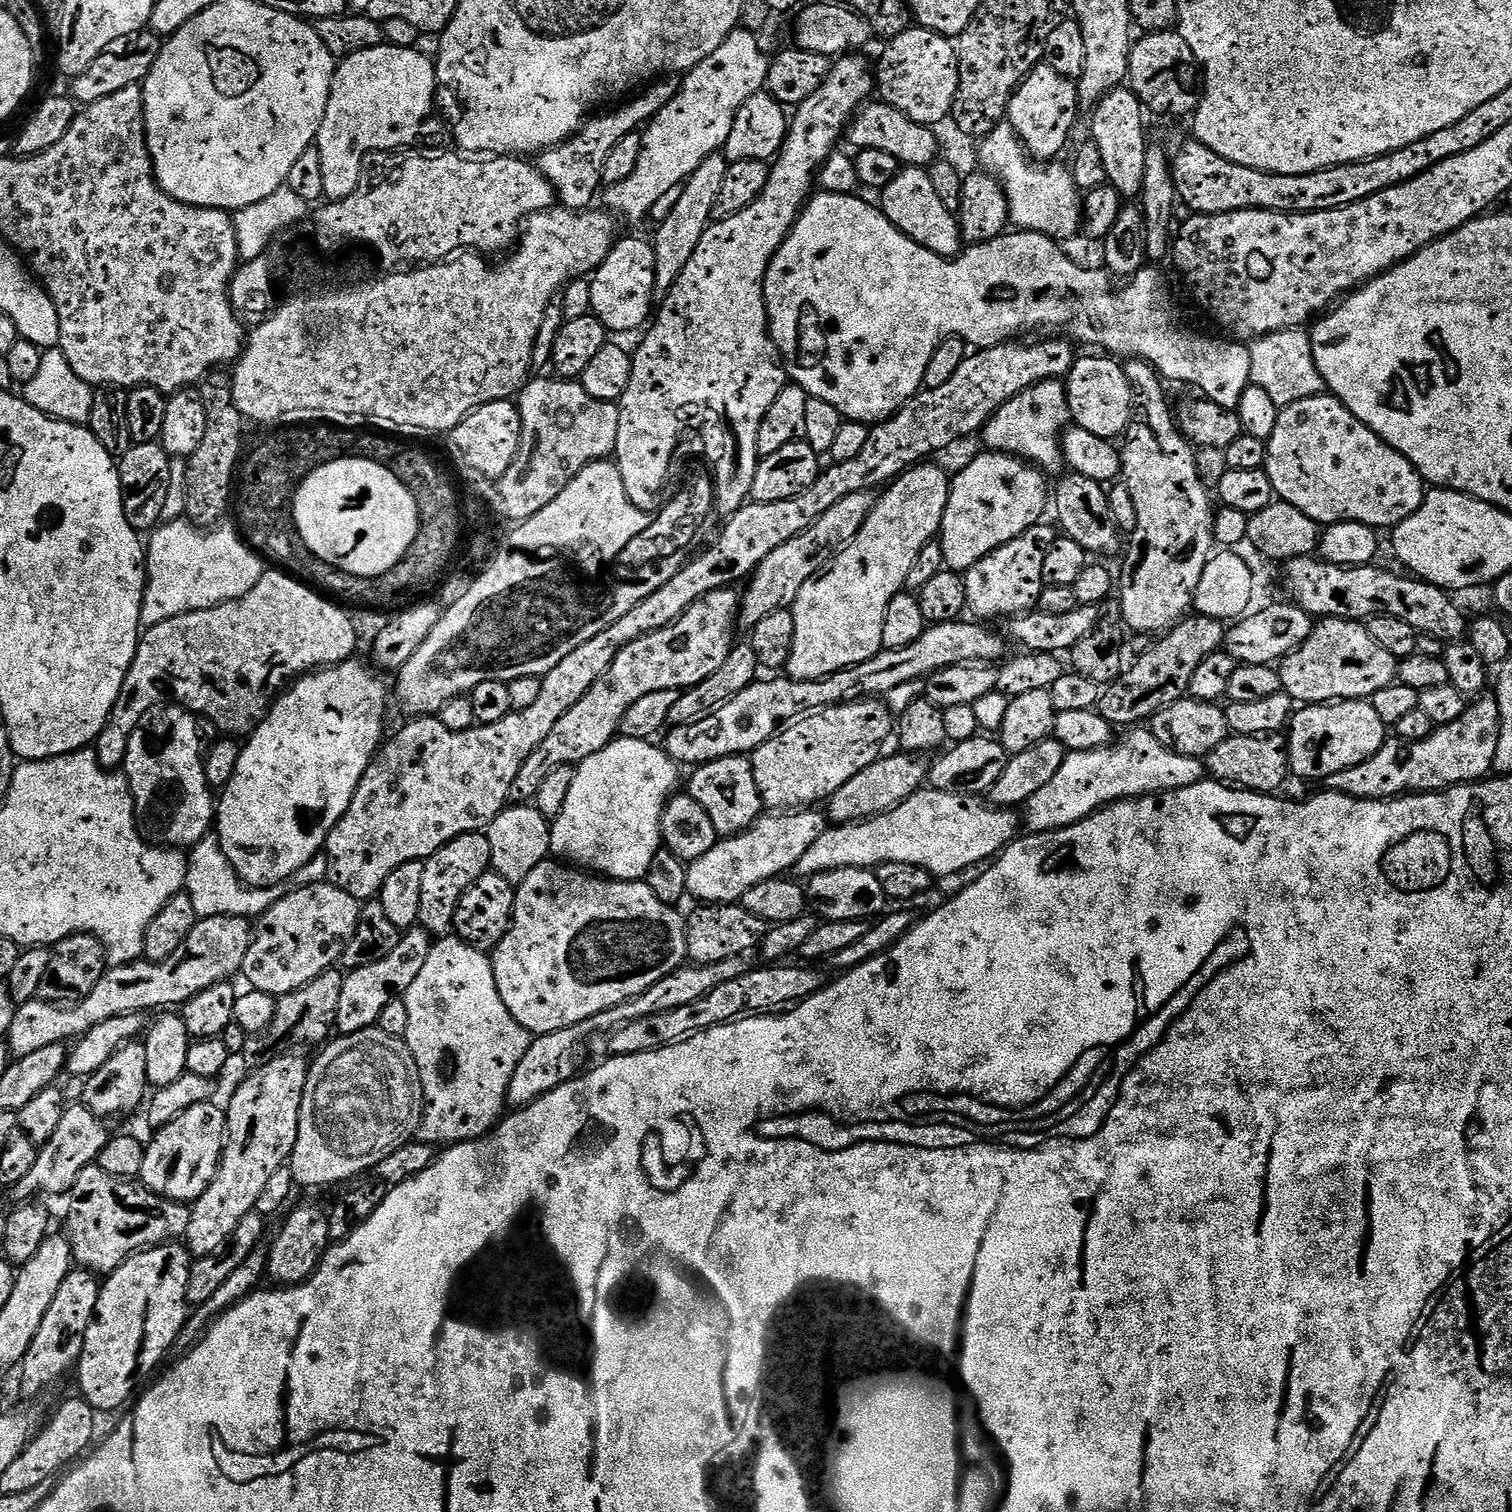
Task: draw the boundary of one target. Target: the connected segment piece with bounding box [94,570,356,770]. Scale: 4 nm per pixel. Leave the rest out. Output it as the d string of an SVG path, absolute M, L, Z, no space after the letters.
M268 570L240 600L227 600L213 608L178 614L147 629L136 647L126 682L122 682L122 694L118 694L112 717L94 742L94 751L101 766L109 770L119 769L126 758L126 746L130 746L130 734L134 734L140 721L149 712L163 705L169 698L197 717L209 719L221 733L250 734L264 721L276 697L281 695L282 689L289 682L309 672L331 668L343 660L353 659L356 628L351 618L339 608L339 603L323 598L328 599L315 587L301 582L287 571Z

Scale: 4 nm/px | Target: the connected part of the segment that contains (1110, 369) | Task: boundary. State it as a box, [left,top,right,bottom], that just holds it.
[1066,355,1132,441]

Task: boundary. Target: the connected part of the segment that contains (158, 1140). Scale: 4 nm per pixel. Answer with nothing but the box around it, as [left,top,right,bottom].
[139,1102,226,1202]

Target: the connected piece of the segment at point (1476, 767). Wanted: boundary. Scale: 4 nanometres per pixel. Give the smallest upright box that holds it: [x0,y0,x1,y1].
[1322,698,1500,800]

